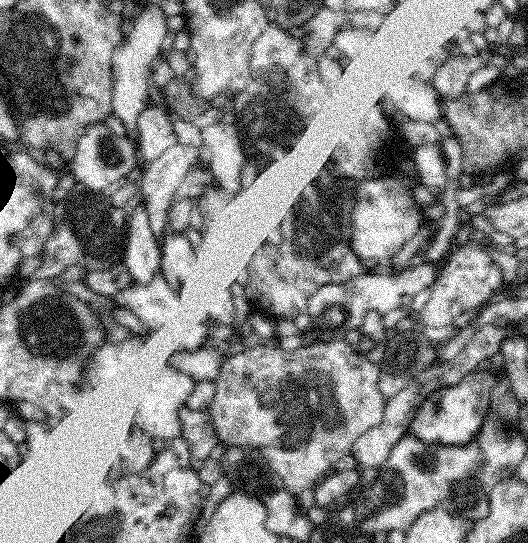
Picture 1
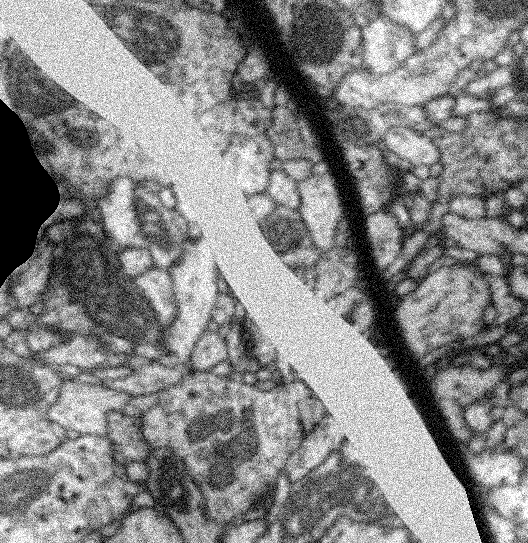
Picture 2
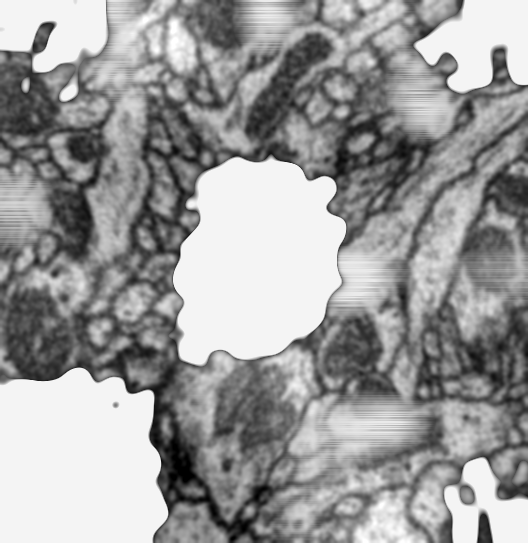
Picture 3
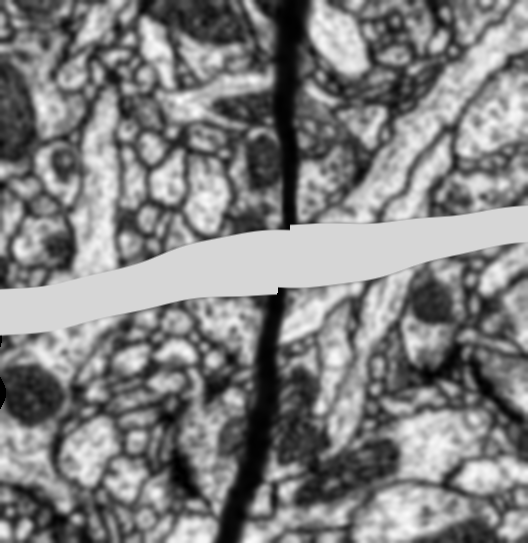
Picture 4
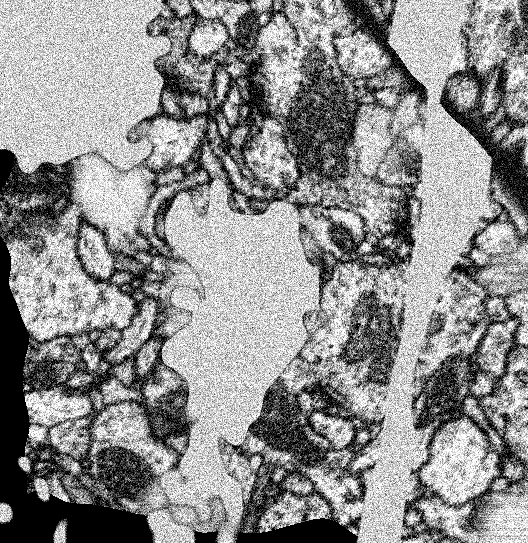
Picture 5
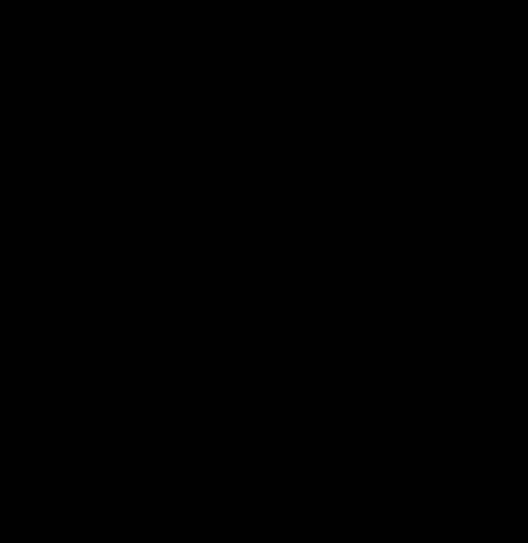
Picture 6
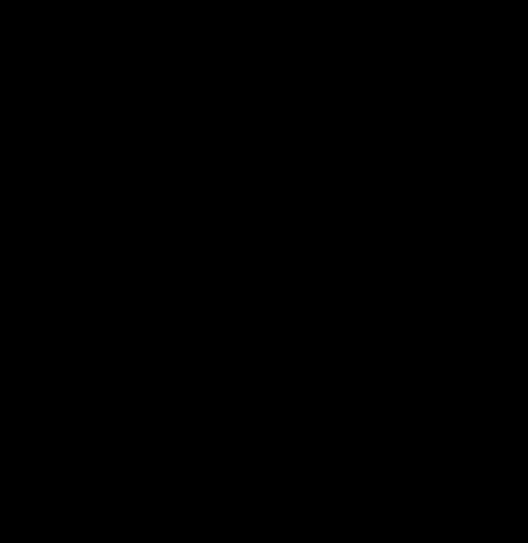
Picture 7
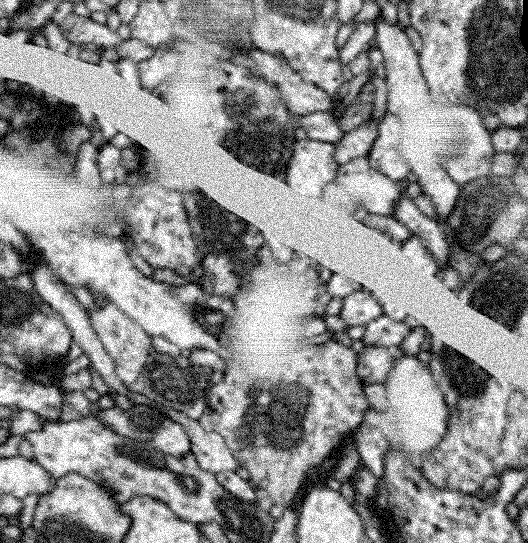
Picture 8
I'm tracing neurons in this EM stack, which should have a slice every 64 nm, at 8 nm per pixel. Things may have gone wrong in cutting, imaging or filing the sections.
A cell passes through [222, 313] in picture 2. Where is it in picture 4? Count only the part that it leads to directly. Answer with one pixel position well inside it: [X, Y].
[178, 321]

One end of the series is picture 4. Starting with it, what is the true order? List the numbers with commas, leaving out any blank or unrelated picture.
4, 3, 8, 1, 5, 2

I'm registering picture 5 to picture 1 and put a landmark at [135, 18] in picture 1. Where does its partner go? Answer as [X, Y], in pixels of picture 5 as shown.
[380, 7]

